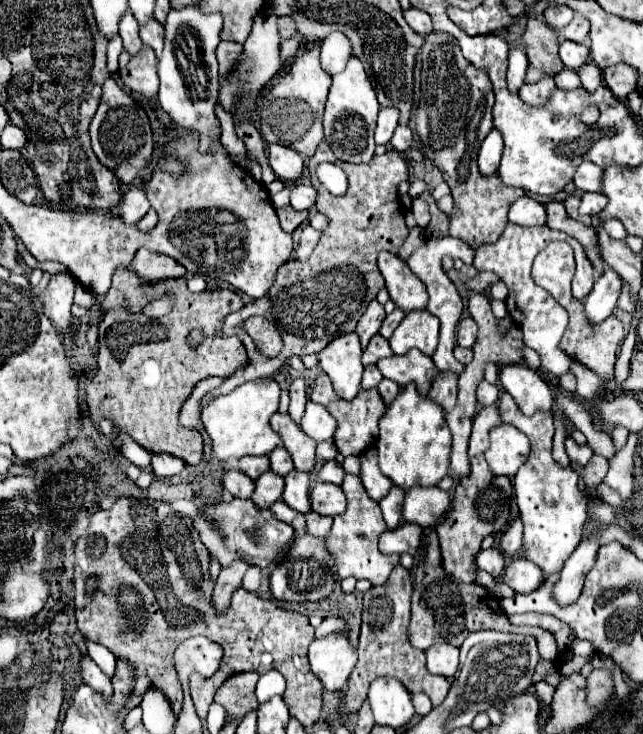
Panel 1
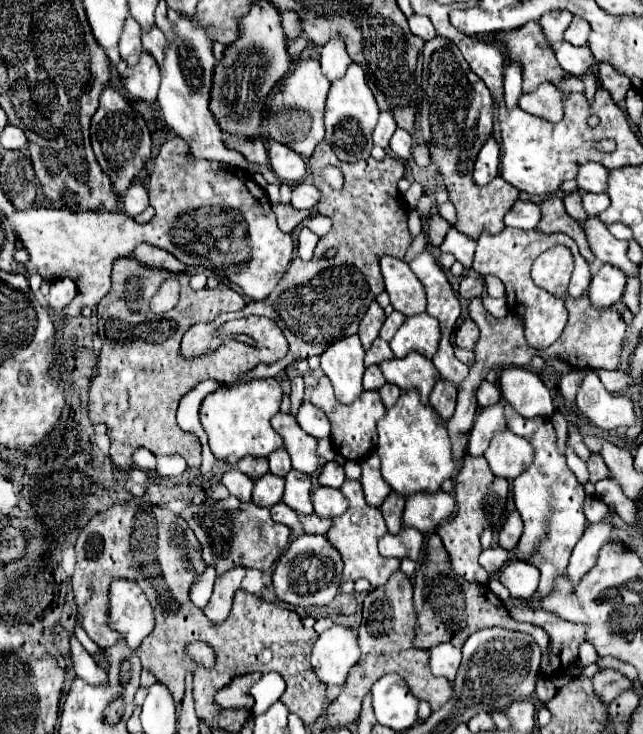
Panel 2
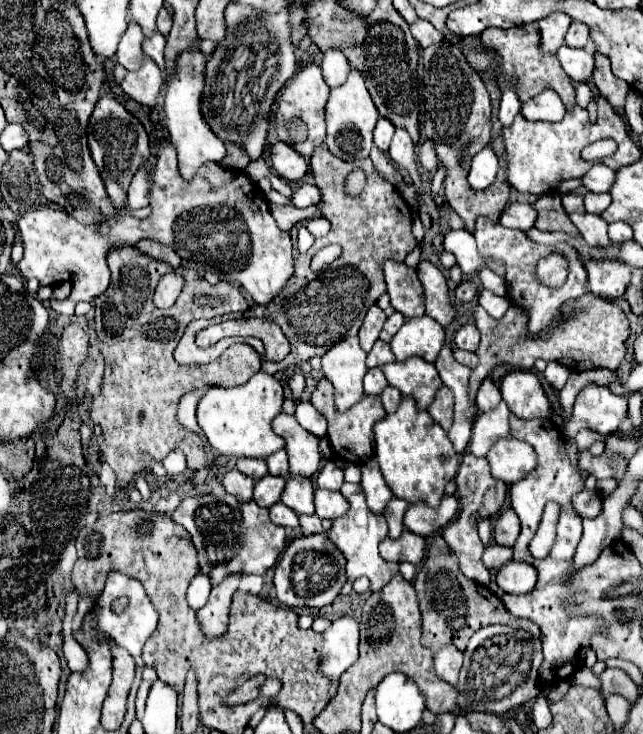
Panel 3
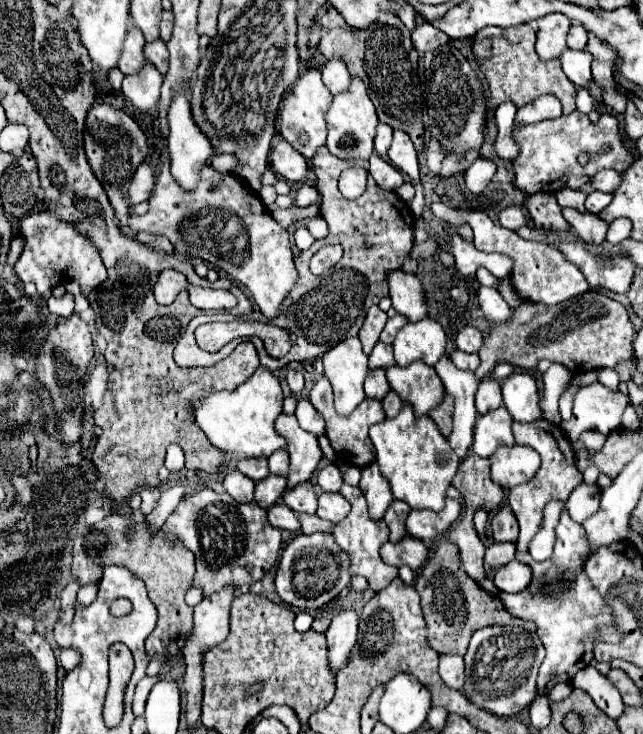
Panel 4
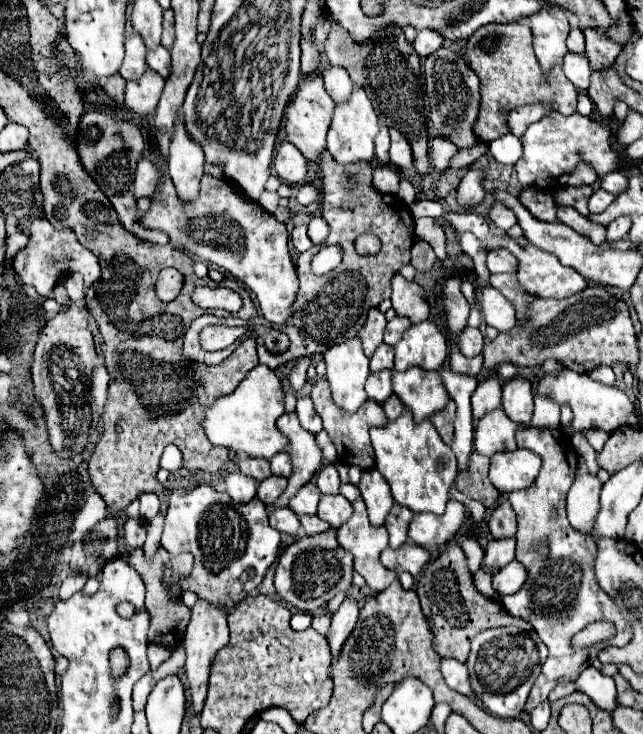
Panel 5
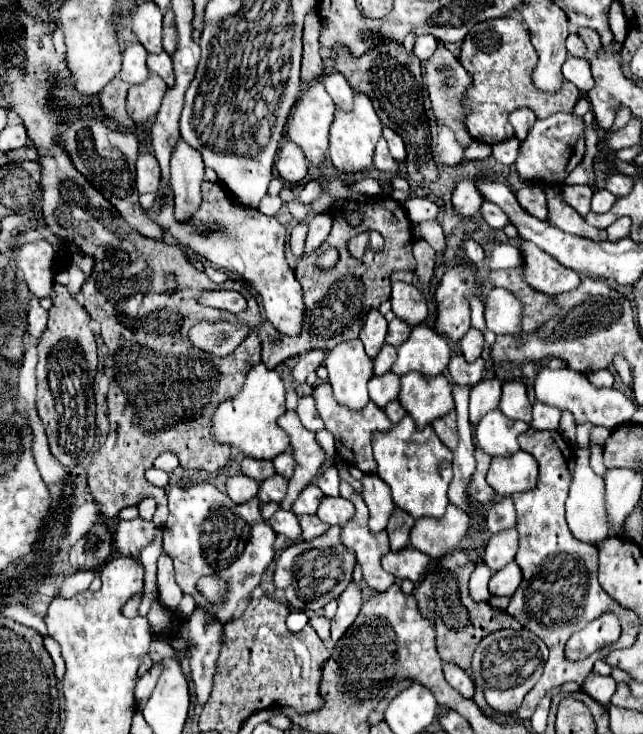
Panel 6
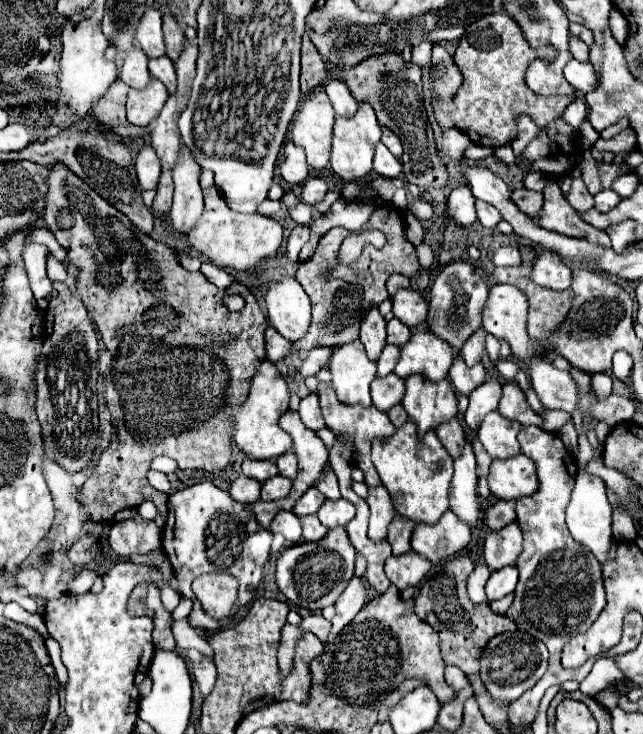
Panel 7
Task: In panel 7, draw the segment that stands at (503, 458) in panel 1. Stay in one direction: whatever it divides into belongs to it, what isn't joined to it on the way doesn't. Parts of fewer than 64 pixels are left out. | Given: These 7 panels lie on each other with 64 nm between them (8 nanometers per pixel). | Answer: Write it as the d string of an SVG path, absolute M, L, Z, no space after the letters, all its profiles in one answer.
M524 454L506 460L494 460L490 464L488 484L498 500L516 500L528 496L538 488L536 466Z

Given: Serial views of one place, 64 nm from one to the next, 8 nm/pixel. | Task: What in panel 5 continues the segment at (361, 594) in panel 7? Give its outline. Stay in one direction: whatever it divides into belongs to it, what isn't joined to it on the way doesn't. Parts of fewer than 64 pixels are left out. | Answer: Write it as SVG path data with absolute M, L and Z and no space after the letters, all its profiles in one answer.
M348 594L346 600L342 602L342 606L334 612L332 616L332 626L326 634L326 640L330 644L330 650L332 650L332 658L338 660L348 636L352 634L354 626L356 626L356 620L358 620L358 604L356 600Z

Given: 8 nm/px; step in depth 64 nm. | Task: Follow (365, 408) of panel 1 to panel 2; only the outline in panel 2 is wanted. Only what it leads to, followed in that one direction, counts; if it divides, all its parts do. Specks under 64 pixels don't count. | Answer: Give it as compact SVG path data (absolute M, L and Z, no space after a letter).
M322 376L316 384L316 388L310 394L310 402L318 408L322 408L332 424L332 444L346 460L362 460L368 456L376 446L376 422L386 414L386 408L378 396L378 392L362 392L358 400L352 404L340 404L334 396L332 384L326 376Z

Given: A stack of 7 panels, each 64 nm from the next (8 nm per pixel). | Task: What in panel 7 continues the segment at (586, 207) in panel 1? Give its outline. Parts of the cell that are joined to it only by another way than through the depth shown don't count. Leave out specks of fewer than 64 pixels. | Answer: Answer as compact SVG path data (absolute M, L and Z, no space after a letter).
M602 190L602 192L598 192L596 196L594 196L594 208L598 210L598 212L610 212L618 202L620 202L622 198L614 192L614 190Z

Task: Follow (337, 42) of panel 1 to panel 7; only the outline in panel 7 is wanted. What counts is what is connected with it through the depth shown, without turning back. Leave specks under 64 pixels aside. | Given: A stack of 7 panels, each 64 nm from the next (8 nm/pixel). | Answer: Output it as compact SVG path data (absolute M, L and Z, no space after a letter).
M330 80L324 88L326 88L326 94L330 96L336 116L352 116L352 112L356 112L358 102L352 96L352 92L348 92L348 86L342 80Z

